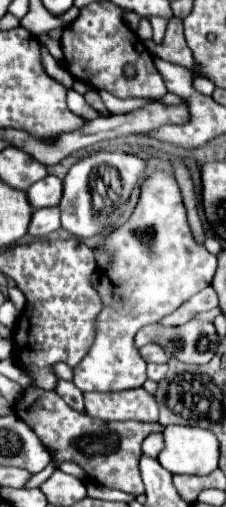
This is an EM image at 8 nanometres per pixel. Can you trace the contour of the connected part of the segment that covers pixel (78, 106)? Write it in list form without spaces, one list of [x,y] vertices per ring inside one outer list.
[[[68,89],[68,107],[76,113],[76,115],[82,115],[82,117],[86,117],[86,119],[95,119],[100,117],[100,111],[96,111],[94,107],[90,107],[86,101],[84,101],[84,97],[80,95],[80,93],[76,93],[74,89]]]

